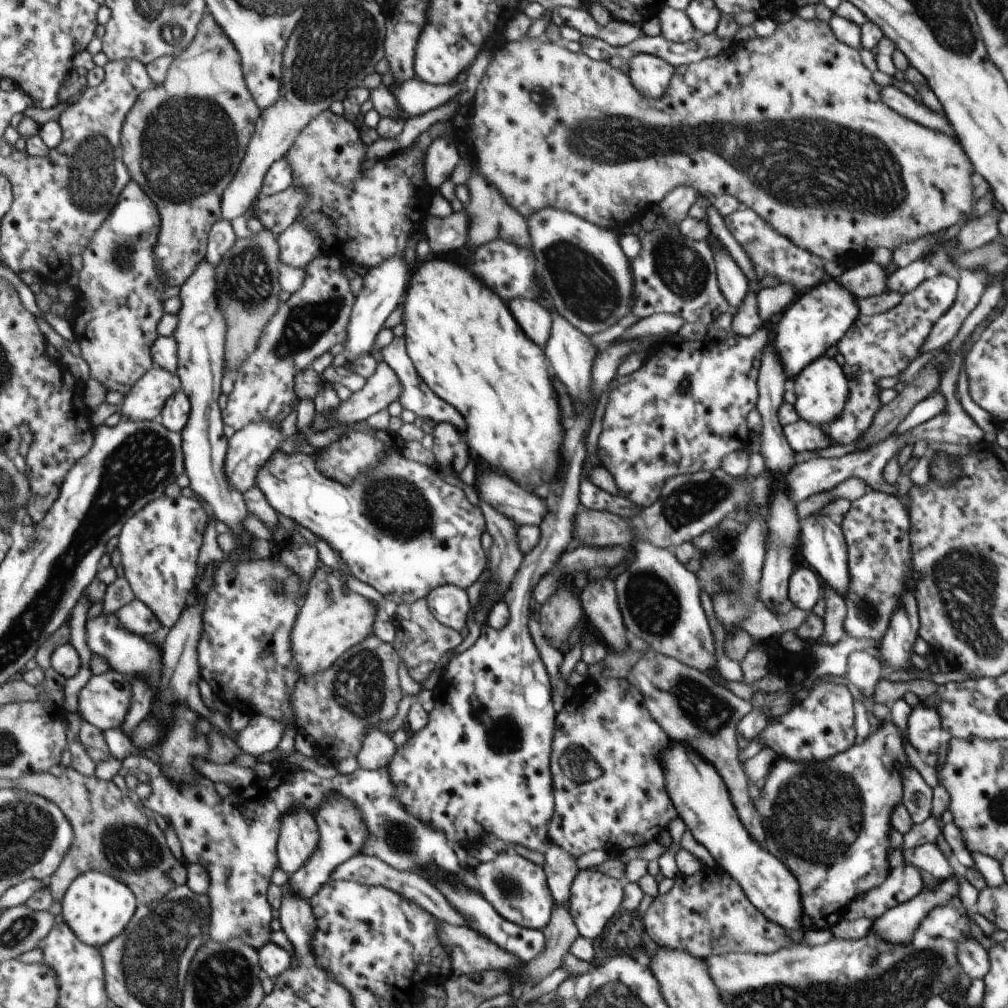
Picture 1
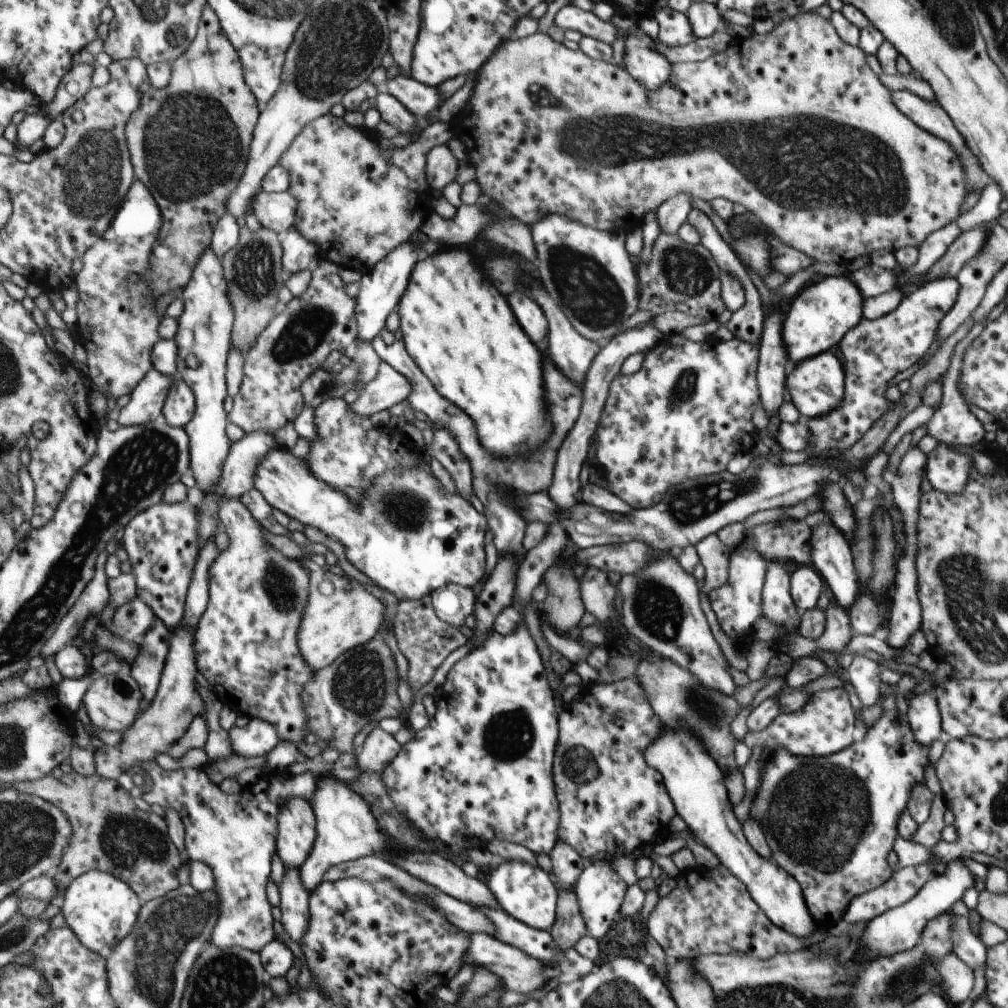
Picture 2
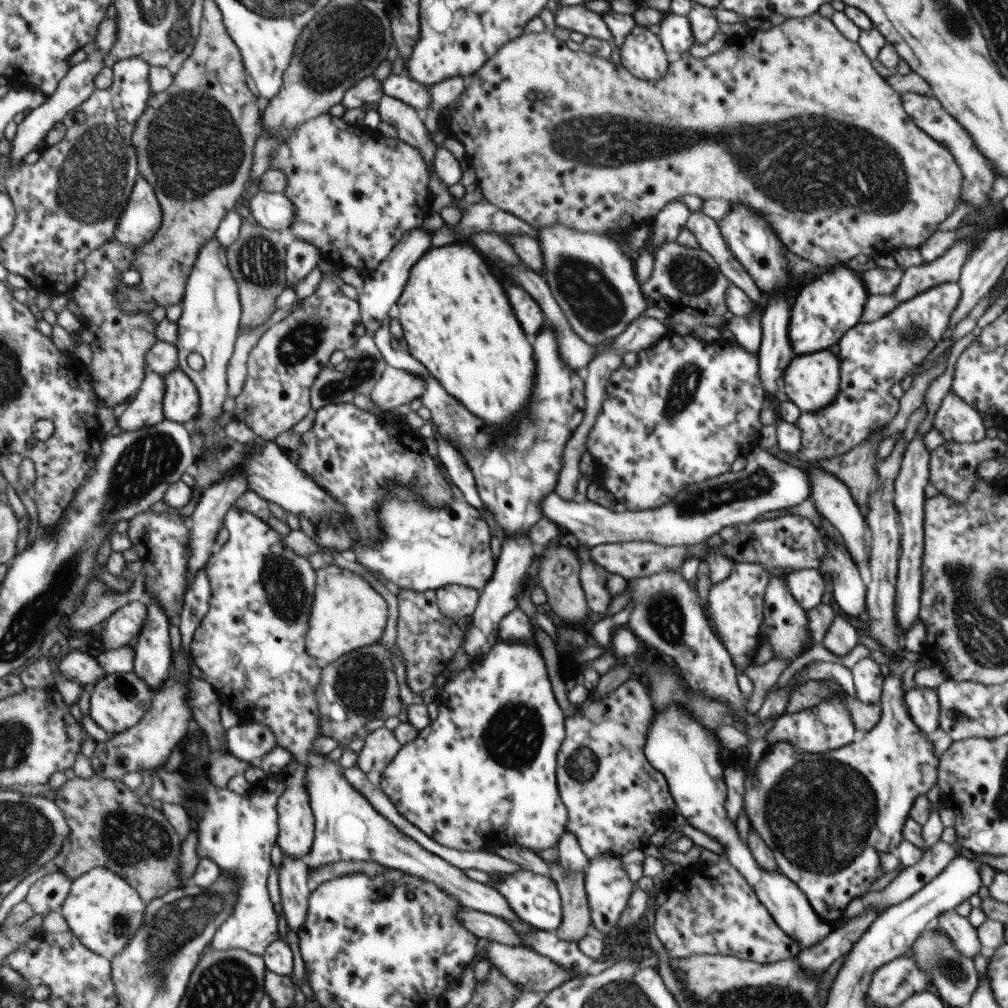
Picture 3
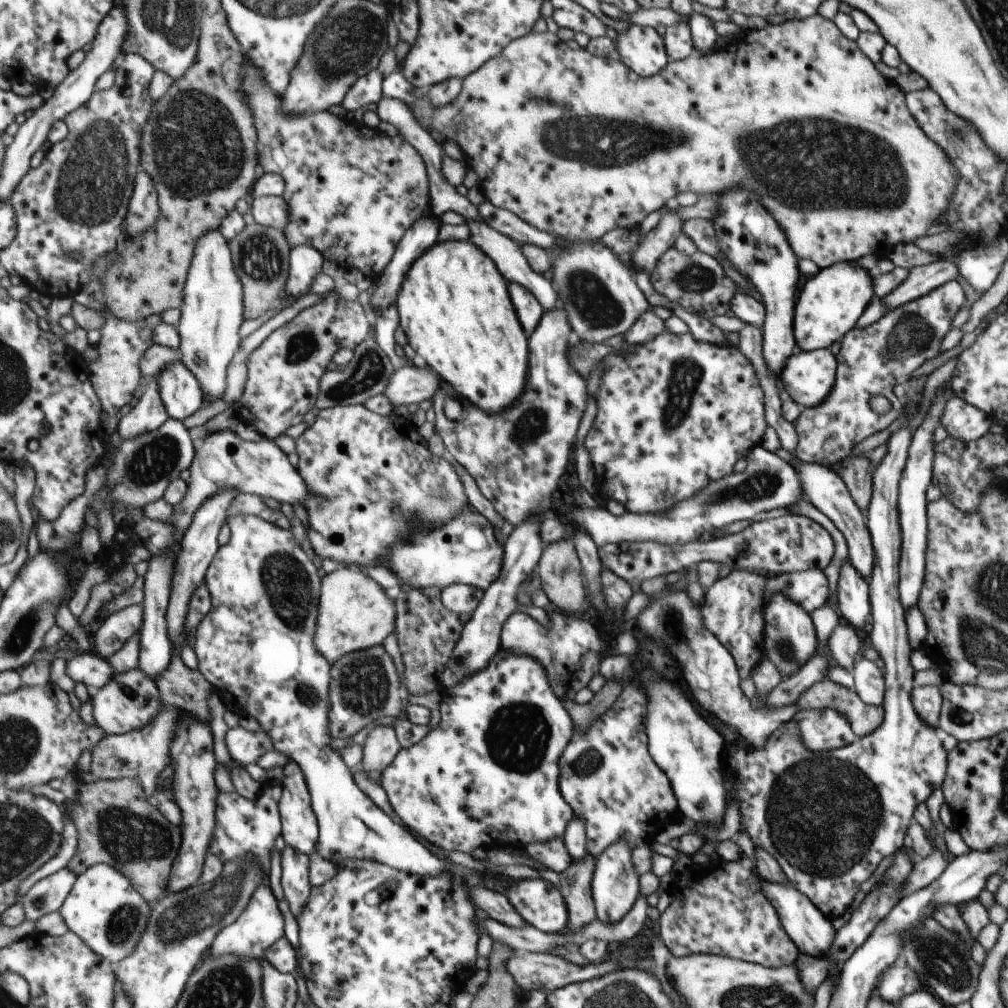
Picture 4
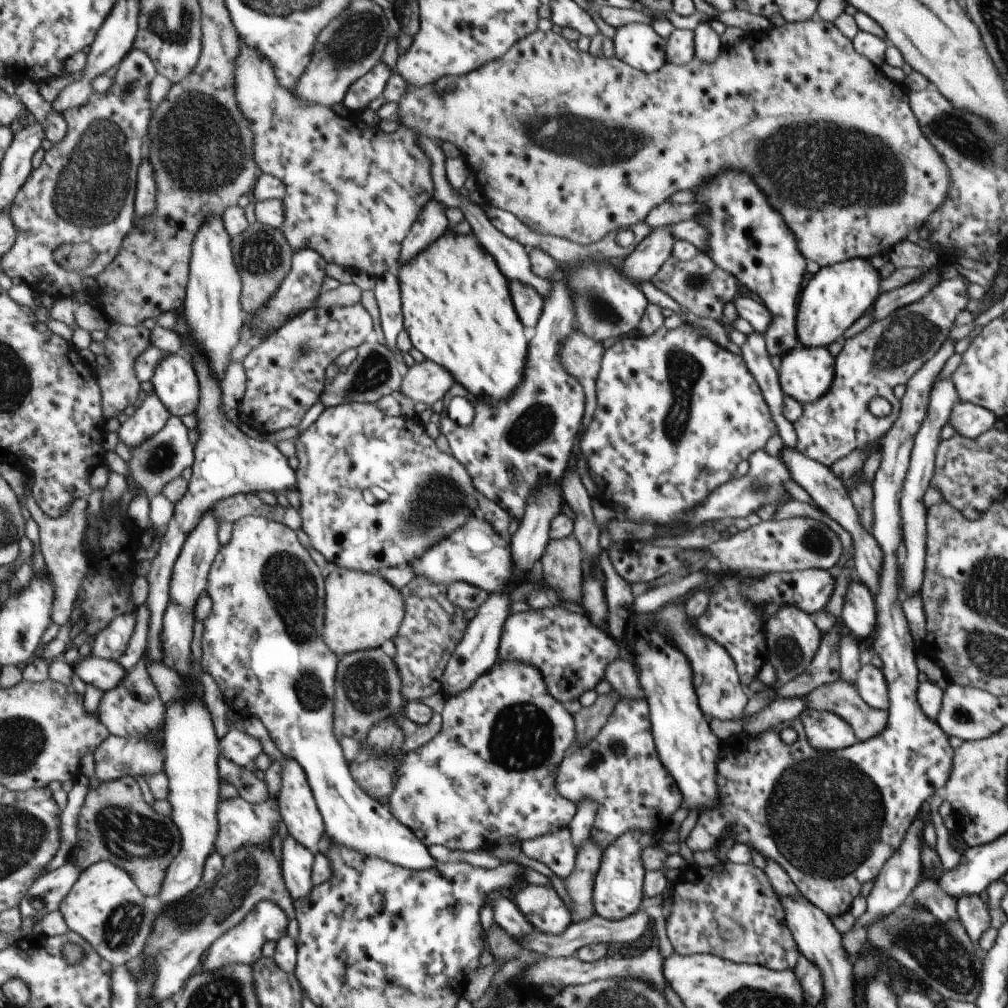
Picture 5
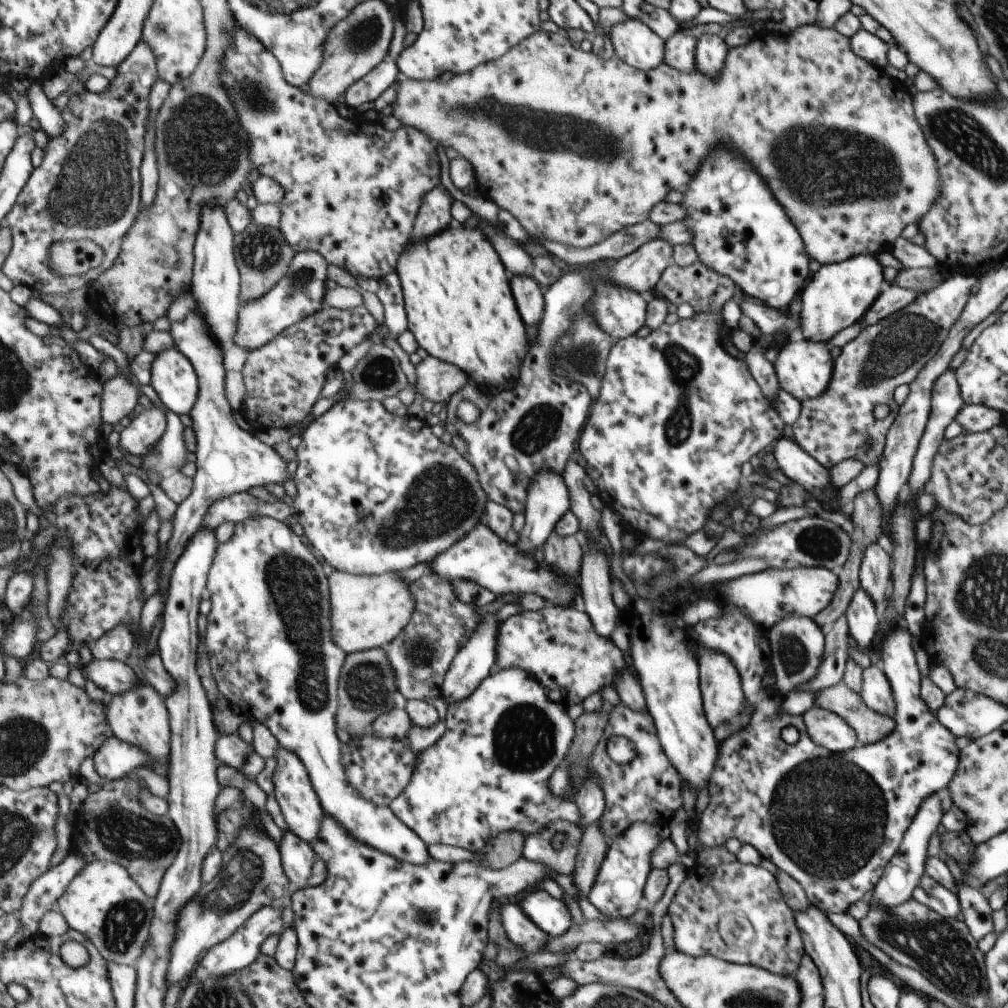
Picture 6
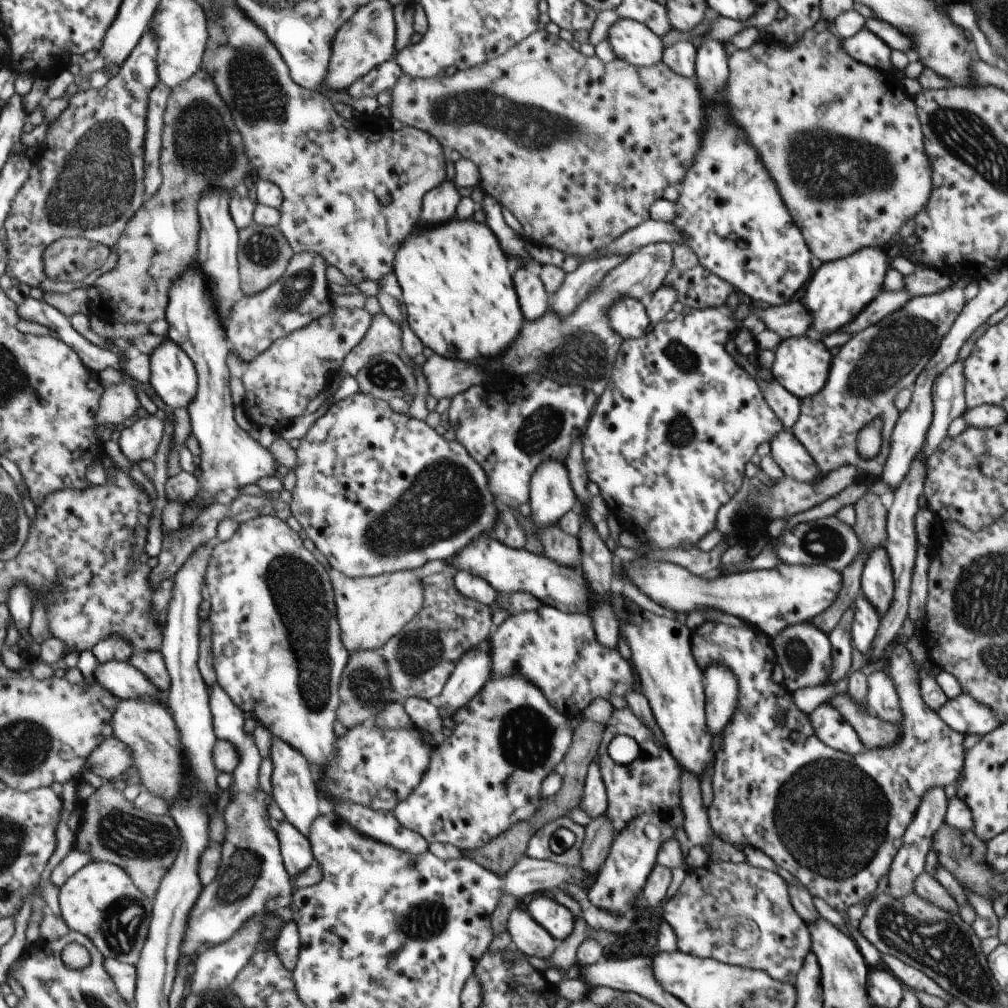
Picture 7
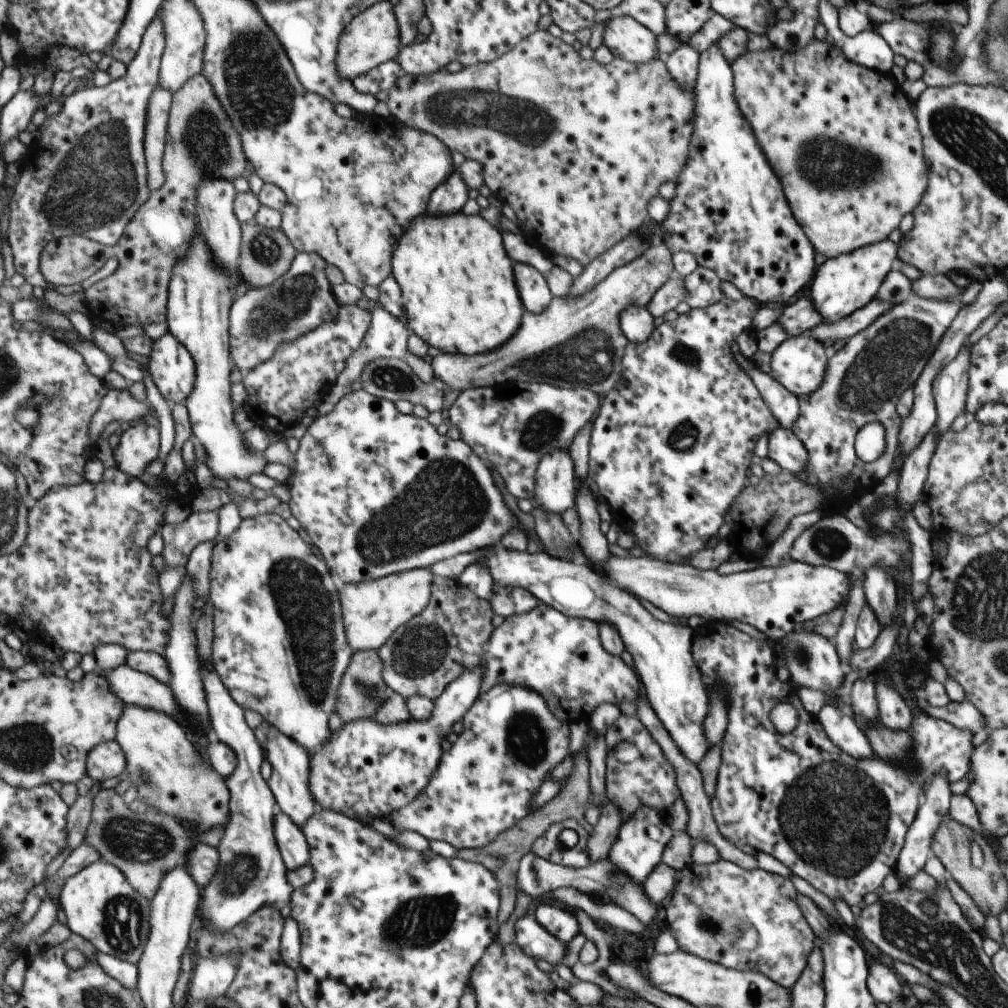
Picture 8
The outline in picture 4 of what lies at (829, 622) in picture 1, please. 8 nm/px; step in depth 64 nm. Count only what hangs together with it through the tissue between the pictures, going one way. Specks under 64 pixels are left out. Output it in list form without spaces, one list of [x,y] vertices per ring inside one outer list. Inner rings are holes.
[[[842,621],[828,639],[828,650],[832,652],[832,657],[835,663],[852,672],[854,670],[854,664],[856,664],[859,658],[858,652],[865,641],[861,637],[861,634],[852,628],[850,624]]]

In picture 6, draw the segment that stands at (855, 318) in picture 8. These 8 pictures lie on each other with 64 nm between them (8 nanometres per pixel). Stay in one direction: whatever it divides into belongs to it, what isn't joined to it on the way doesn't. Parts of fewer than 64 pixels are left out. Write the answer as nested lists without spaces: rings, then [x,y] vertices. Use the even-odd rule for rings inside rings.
[[[887,284],[886,290],[883,290],[877,301],[873,302],[869,313],[861,319],[862,328],[872,326],[899,310],[906,308],[906,306],[916,300],[918,295],[918,292],[914,292],[914,290]]]

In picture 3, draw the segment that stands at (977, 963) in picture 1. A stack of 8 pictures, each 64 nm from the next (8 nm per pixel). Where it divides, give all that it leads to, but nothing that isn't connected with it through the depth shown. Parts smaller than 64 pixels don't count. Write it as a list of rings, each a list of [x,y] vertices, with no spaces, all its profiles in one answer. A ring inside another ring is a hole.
[[[954,909],[946,910],[945,913],[938,914],[937,924],[966,958],[976,958],[978,954],[985,953],[977,929],[968,922],[968,917],[960,916]]]

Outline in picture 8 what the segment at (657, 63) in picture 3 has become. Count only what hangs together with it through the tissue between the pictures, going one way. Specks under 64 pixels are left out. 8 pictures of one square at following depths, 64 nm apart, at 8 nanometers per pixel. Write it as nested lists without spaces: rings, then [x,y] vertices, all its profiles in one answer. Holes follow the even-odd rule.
[[[613,16],[605,23],[602,42],[615,57],[638,64],[658,57],[656,35],[631,16]]]

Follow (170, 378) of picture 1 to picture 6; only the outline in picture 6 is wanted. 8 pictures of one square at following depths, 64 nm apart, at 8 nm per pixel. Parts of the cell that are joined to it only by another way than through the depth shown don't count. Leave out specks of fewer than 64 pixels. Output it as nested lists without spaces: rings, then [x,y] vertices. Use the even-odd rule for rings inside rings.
[[[160,406],[146,408],[121,432],[120,447],[129,454],[146,458],[162,442],[168,428],[168,412]]]

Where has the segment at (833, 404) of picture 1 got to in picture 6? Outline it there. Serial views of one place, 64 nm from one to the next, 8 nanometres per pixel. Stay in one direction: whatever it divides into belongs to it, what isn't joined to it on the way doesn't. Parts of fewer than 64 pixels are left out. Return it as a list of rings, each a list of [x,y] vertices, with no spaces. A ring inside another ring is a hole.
[[[800,336],[788,339],[784,346],[779,348],[778,356],[773,363],[780,388],[799,401],[808,401],[820,396],[829,388],[835,364],[836,361],[832,360],[826,344],[816,344]]]

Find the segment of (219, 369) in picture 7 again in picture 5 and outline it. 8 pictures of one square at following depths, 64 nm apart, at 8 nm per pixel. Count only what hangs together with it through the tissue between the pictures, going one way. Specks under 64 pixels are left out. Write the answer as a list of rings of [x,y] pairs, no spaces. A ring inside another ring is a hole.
[[[186,312],[180,313],[180,322],[175,329],[182,340],[184,340],[184,350],[188,352],[188,357],[193,360],[194,366],[198,371],[198,376],[202,383],[202,400],[196,418],[198,418],[197,429],[200,430],[202,438],[197,444],[197,461],[194,463],[194,474],[191,478],[190,492],[184,497],[182,502],[177,503],[176,516],[170,521],[167,533],[163,538],[161,549],[157,557],[153,560],[153,567],[149,572],[150,586],[152,586],[152,594],[150,594],[150,610],[152,610],[152,626],[150,626],[150,644],[148,644],[148,656],[150,662],[164,662],[166,652],[164,652],[164,634],[165,616],[172,600],[172,582],[175,574],[175,568],[180,556],[185,549],[186,542],[189,541],[190,534],[194,532],[202,524],[202,518],[208,514],[214,506],[220,501],[236,496],[237,494],[260,494],[260,492],[271,492],[274,495],[284,494],[288,496],[290,492],[299,490],[301,479],[298,478],[298,471],[292,468],[288,456],[276,443],[272,444],[270,440],[262,438],[250,438],[240,429],[240,425],[236,425],[226,416],[228,410],[225,402],[225,390],[222,387],[222,378],[218,378],[218,370],[214,370],[214,364],[210,362],[210,358],[206,358],[206,350],[198,348],[198,340],[194,338],[194,330],[190,330],[190,320],[186,318]]]

